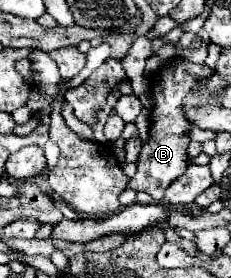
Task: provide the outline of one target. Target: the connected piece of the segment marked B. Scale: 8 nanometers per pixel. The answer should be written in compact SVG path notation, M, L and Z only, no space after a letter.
M177 59L171 63L165 63L159 71L155 71L151 75L151 87L149 87L149 101L151 101L151 113L149 113L149 137L143 143L139 161L137 161L137 173L135 177L129 181L127 189L133 191L145 191L149 193L155 201L163 199L163 191L165 187L175 181L177 177L183 175L183 171L187 169L187 147L189 147L189 129L191 129L191 121L185 117L183 111L183 99L191 93L197 91L197 87L201 85L203 79L211 77L215 73L215 69L207 67L207 65L197 65L191 63L187 59Z

